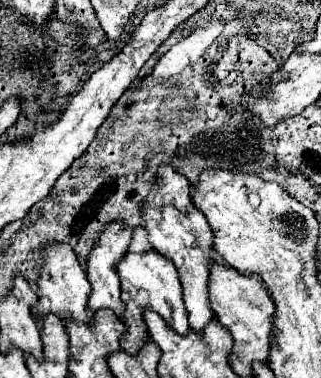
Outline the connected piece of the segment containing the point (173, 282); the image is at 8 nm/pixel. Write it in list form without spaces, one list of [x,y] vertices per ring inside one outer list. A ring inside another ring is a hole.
[[[154,249],[144,251],[144,253],[126,251],[124,259],[118,261],[116,271],[118,271],[118,277],[120,277],[120,285],[122,285],[122,295],[120,297],[126,305],[126,311],[118,317],[118,319],[122,319],[122,323],[126,323],[126,335],[122,335],[122,349],[124,351],[134,355],[150,339],[146,323],[142,319],[144,309],[152,309],[152,311],[160,313],[160,317],[172,329],[180,329],[180,335],[186,335],[190,331],[188,313],[186,313],[184,301],[182,301],[180,279],[176,275],[176,269],[172,267],[170,259],[166,259],[162,253],[158,253]]]

